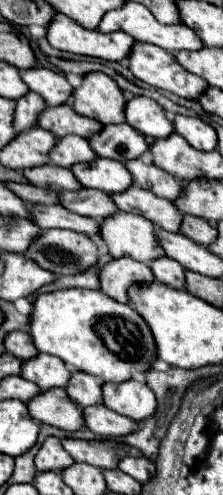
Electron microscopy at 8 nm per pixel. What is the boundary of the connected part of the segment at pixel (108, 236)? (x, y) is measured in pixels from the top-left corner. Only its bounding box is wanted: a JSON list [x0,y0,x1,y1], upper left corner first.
[100,212,166,264]

